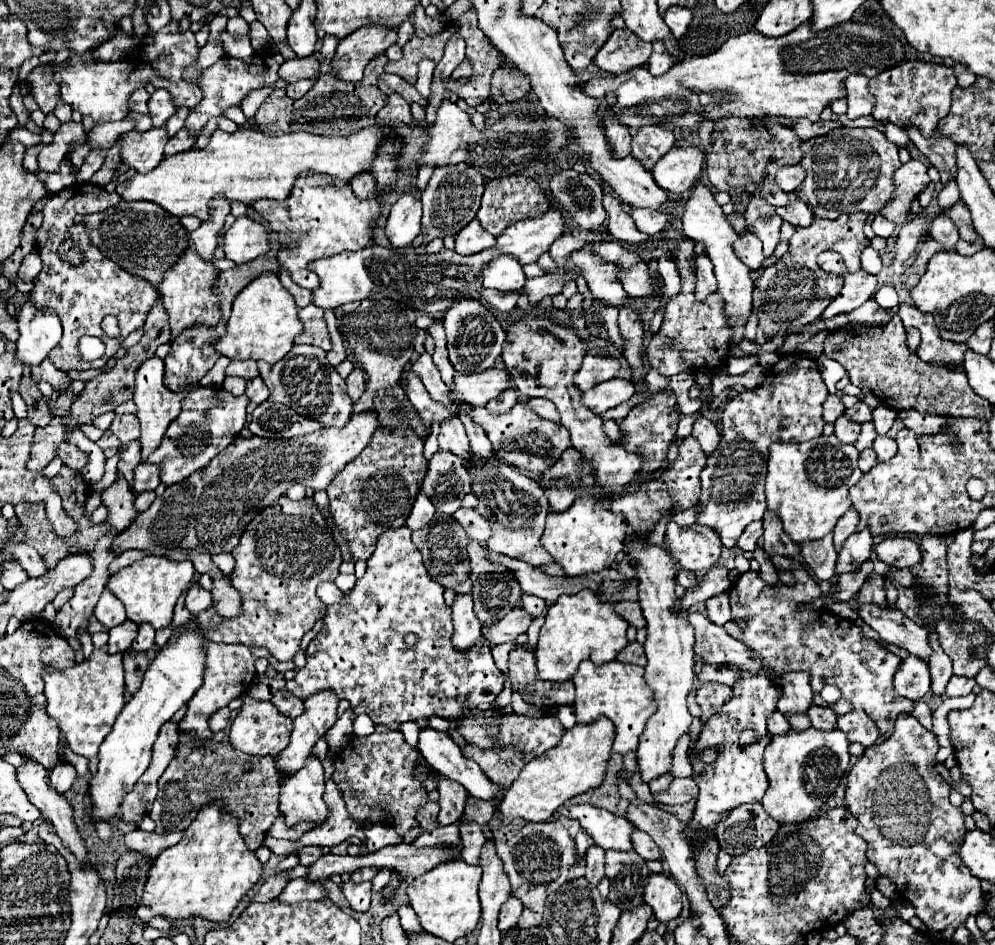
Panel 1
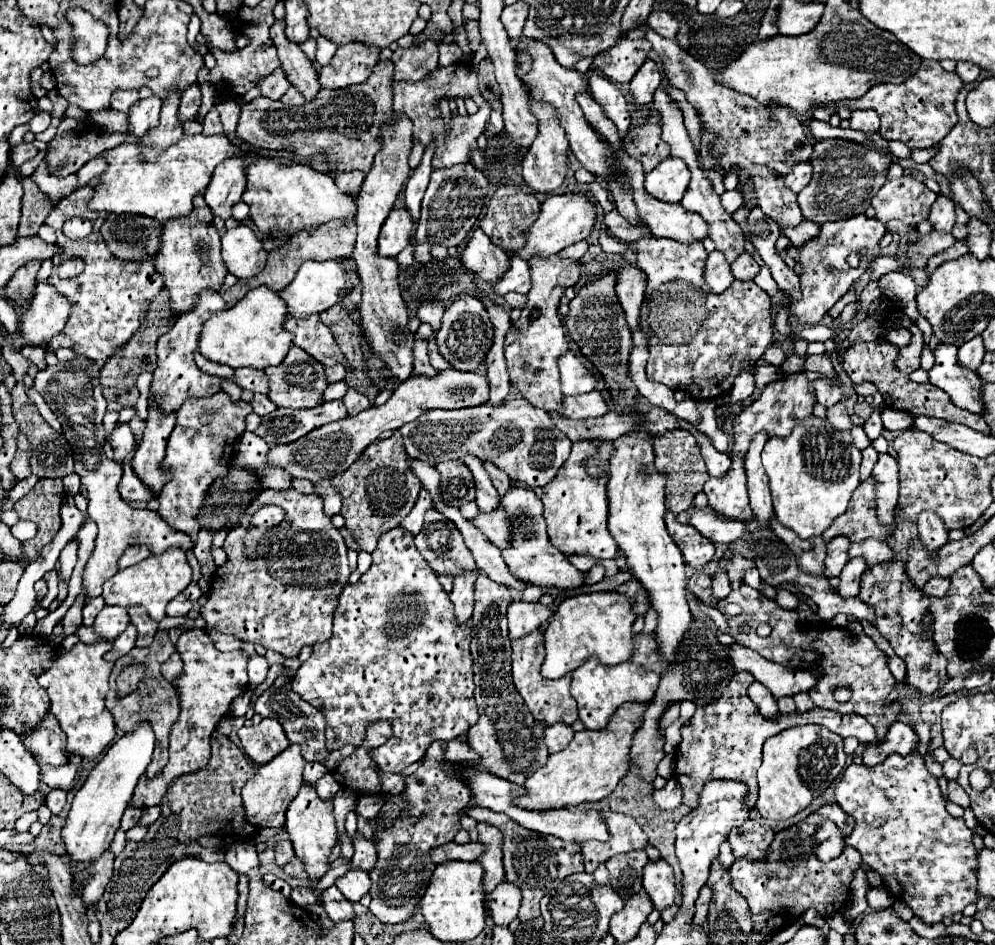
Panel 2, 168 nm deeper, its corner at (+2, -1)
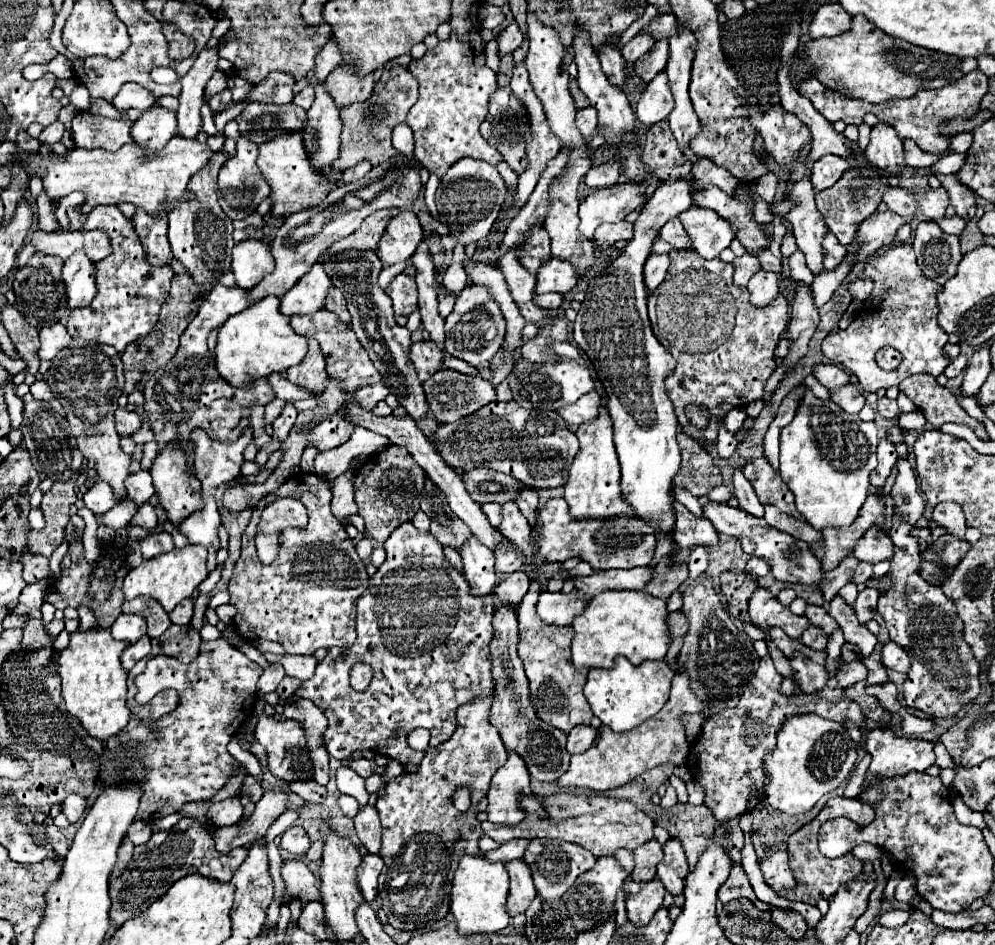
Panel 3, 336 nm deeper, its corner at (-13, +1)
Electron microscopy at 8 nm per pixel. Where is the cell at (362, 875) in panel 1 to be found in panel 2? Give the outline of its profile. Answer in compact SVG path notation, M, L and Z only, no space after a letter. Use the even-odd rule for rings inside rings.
M358 833L354 835L352 843L354 843L354 857L352 857L350 865L356 869L370 871L372 865L376 865L376 847L372 845L372 841L362 839Z

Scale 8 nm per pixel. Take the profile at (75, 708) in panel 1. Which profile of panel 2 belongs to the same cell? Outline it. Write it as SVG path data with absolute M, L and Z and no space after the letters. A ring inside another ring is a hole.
M80 641L72 651L60 651L54 665L38 677L40 685L48 691L50 713L58 719L68 737L66 749L86 759L96 759L116 737L116 723L106 707L106 693L110 689L108 677L114 663L104 661L104 653L110 649L112 645L108 641L96 645Z

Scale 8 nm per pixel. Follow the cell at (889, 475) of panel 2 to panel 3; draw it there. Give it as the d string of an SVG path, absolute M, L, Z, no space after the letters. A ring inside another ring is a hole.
M893 515L891 541L895 555L891 559L893 587L879 597L879 615L883 617L891 641L895 641L909 655L911 671L903 683L903 699L909 709L921 709L929 717L951 719L963 705L979 695L979 663L971 655L971 647L963 639L963 621L955 611L955 603L947 599L941 587L927 583L919 575L919 539L909 535L911 525Z

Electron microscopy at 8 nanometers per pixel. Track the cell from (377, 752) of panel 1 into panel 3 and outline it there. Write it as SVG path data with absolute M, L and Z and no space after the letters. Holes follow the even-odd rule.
M351 759L349 763L347 763L359 777L369 777L369 775L373 775L375 773L375 761L371 759L371 761L367 761L367 759Z

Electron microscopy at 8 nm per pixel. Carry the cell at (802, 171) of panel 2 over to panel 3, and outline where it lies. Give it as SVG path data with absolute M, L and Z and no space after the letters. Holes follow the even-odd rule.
M825 155L825 157L821 157L815 163L813 175L811 175L811 183L813 183L815 191L831 187L851 167L853 167L851 161L847 161L843 157L837 157L837 155Z

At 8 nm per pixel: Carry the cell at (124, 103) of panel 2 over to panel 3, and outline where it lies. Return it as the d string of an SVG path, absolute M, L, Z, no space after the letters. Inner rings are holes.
M125 83L111 103L117 109L141 109L141 111L145 111L147 107L155 105L155 99L147 89L139 87L137 83Z

